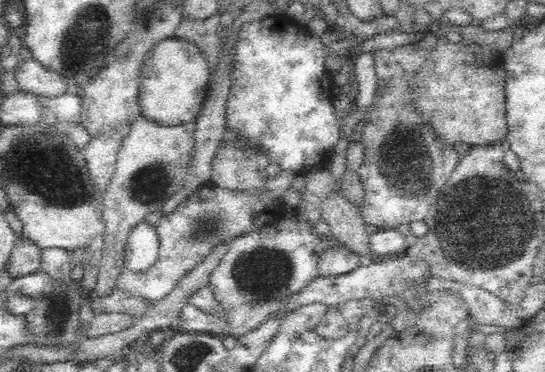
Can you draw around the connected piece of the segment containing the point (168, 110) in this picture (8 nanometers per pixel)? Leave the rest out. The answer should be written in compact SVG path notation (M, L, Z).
M176 37L160 41L154 49L148 51L144 65L140 67L138 97L142 117L166 127L184 127L186 123L196 123L210 95L208 79L212 73L214 71L208 67L206 57L192 41Z

